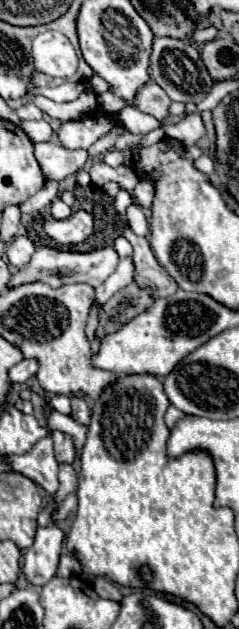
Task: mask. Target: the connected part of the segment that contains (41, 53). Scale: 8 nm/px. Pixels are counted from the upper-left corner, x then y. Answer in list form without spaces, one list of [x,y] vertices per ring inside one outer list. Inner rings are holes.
[[[54,32],[38,34],[32,54],[38,72],[50,76],[72,76],[76,72],[76,58],[70,58],[70,42],[54,42]]]

